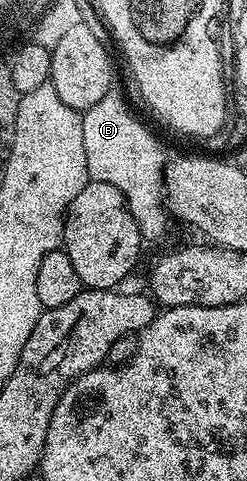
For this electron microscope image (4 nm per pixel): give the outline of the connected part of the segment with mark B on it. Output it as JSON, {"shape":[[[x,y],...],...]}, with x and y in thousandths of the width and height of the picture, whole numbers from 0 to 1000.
{"shape":[[[449,187],[389,212],[348,233],[332,235],[332,260],[340,262],[340,320],[364,374],[437,378],[437,387],[470,387],[486,403],[502,403],[518,437],[534,453],[551,453],[551,470],[567,478],[579,501],[640,499],[672,482],[672,457],[680,459],[680,435],[672,428],[672,403],[664,397],[664,360],[680,339],[680,322],[656,310],[656,299],[526,235],[502,202],[478,187]]]}

